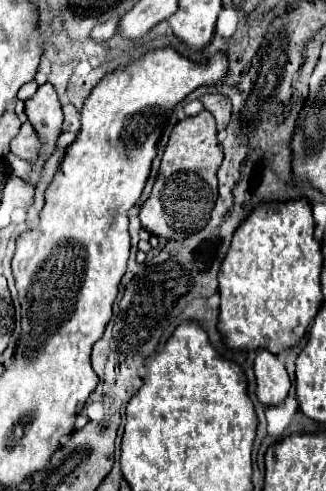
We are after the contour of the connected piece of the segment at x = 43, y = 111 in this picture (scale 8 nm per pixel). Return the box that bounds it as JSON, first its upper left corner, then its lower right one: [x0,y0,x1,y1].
[25,83,63,185]

